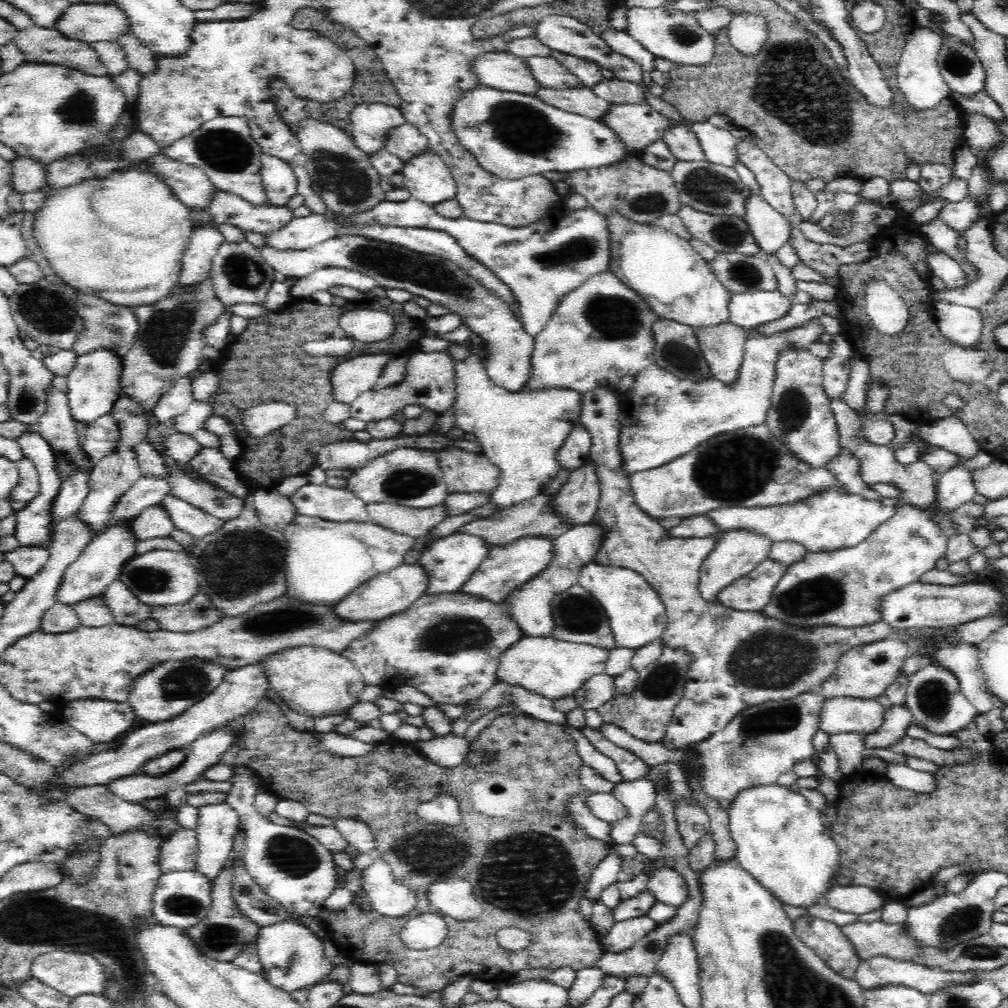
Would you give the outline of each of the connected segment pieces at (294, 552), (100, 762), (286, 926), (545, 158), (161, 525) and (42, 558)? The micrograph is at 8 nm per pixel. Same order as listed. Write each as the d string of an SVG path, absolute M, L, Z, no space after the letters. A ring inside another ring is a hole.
M302 514L283 533L288 541L284 595L303 604L330 607L368 579L402 566L407 552L418 542L372 522L334 522Z
M254 663L228 671L228 674L222 678L220 686L214 689L212 694L188 708L178 717L164 722L149 723L148 726L138 726L124 738L120 746L96 753L76 766L60 768L60 783L74 786L106 785L114 778L134 775L138 768L142 768L146 762L158 755L166 754L170 750L188 750L198 738L208 732L224 727L228 722L249 714L270 694L269 677L264 663Z
M294 920L278 922L272 926L260 927L255 938L259 955L259 964L262 965L261 975L272 986L286 990L289 993L304 987L310 987L325 980L327 972L340 963L352 966L356 961L339 955L328 960L322 953L322 943L319 937L304 924Z
M484 84L458 98L452 129L482 167L506 178L614 165L631 154L639 156L640 152L628 149L626 141L602 121L566 112L538 96L506 92Z
M159 504L146 508L145 512L130 524L130 530L137 542L146 542L152 538L166 538L174 529L174 523Z
M50 536L50 540L48 540L48 546L42 546L42 548L30 548L28 546L20 546L20 547L16 548L16 550L12 550L12 552L4 553L3 558L4 558L4 560L8 561L15 568L16 575L22 575L27 578L36 576L36 574L38 574L38 572L40 572L40 570L42 570L42 568L44 568L44 564L46 564L46 562L48 562L49 542L50 541L51 541L51 536Z

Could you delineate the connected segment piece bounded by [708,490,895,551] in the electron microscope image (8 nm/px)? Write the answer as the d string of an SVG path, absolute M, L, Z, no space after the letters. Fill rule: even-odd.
M828 490L822 494L814 494L812 498L796 504L786 504L786 506L766 506L766 508L742 508L739 506L718 508L708 515L716 521L716 525L722 529L722 532L734 529L752 529L768 535L775 541L792 541L800 542L806 546L807 551L832 550L840 547L854 546L862 542L869 534L872 534L880 524L886 522L894 512L893 506L882 504L876 500L866 499L858 494L841 494L835 490Z

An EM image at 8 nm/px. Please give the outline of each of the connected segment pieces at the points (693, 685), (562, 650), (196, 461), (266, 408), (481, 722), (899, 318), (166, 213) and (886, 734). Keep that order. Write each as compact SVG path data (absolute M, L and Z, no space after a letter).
M597 388L581 395L581 413L579 424L590 434L591 447L588 460L594 464L594 471L599 480L601 495L598 508L593 518L593 524L601 526L605 533L598 550L594 555L594 562L602 566L616 566L634 570L650 583L665 604L668 622L664 634L661 636L666 647L684 647L694 655L689 680L686 682L684 699L676 706L672 722L668 724L667 738L662 743L669 748L686 748L710 738L715 733L724 730L726 725L738 716L742 710L750 706L769 701L784 701L795 698L803 693L811 692L822 687L828 678L837 670L840 658L848 650L856 646L886 640L893 636L895 629L886 621L876 622L872 626L861 628L838 628L826 626L810 630L801 630L787 626L783 622L767 618L763 612L738 611L722 607L717 601L708 602L698 589L700 586L700 570L706 557L714 548L717 538L670 538L666 529L655 520L644 514L635 504L629 478L621 474L621 458L619 458L619 401L620 394L614 388Z
M523 636L500 653L496 683L508 687L522 687L530 690L530 693L540 695L548 702L574 697L586 682L597 675L605 674L608 657L608 650L589 644L562 642L553 636Z
M202 448L189 464L198 474L205 476L206 481L236 498L245 500L250 493L250 488L236 471L235 461L230 460L220 449Z
M266 402L250 406L242 412L242 426L252 438L265 438L286 426L296 414L294 406L284 402Z
M500 708L498 711L494 710L488 715L481 716L480 719L475 718L471 728L462 736L451 733L446 736L437 736L428 742L419 742L418 750L420 754L427 756L440 766L448 768L458 766L473 751L473 743L476 743L476 739L480 737L480 732L486 728L486 725L496 716L505 714L506 711Z
M872 279L863 284L867 308L873 313L877 328L882 334L898 334L909 324L897 300L897 295L886 281Z
M133 168L116 171L106 178L82 180L75 186L51 192L35 216L37 245L45 262L66 284L88 294L108 290L154 292L152 300L142 300L145 305L170 296L180 276L184 252L193 232L190 208L178 201L159 178Z
M892 705L886 712L884 724L878 733L868 734L864 740L864 749L888 749L896 745L911 726L912 714L905 705Z

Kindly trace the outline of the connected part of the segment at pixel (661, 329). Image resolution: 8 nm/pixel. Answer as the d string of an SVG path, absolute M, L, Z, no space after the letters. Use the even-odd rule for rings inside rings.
M666 318L653 327L655 362L680 380L705 380L713 376L698 344L695 330Z

